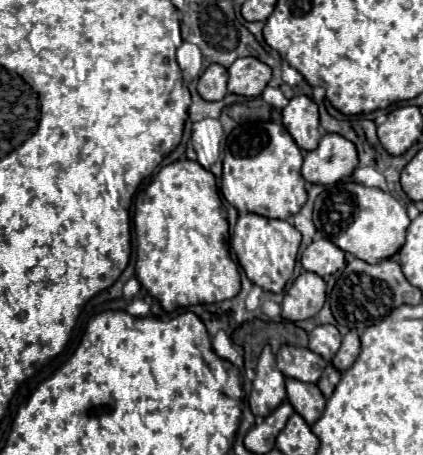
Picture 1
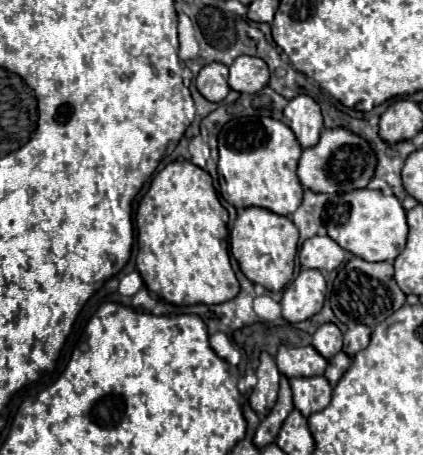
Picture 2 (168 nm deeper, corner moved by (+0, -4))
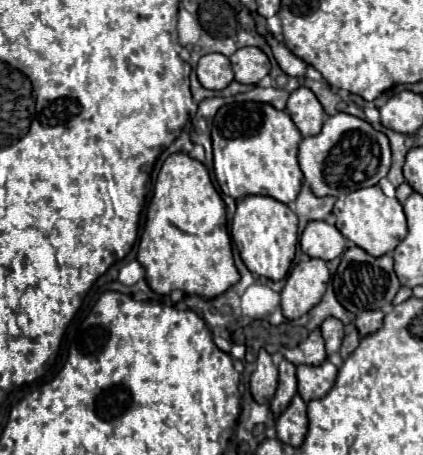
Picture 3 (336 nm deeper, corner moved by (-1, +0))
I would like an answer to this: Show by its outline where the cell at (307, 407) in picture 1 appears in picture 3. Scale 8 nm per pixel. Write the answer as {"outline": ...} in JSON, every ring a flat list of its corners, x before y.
{"outline":[[324,360,318,366,300,364,296,370,298,394,302,396,304,402,326,396,326,392,332,388,332,384,336,380,336,374,338,374,338,368,330,360]]}

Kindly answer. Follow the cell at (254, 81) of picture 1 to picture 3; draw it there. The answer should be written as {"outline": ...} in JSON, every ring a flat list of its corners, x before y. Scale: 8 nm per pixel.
{"outline":[[246,46,236,50,230,56,234,78,242,84,258,84,270,72,268,56,254,46]]}

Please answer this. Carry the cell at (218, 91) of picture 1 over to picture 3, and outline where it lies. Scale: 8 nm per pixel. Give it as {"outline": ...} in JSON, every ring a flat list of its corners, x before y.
{"outline":[[206,54,198,60,196,68,198,80,204,88,222,90,234,80,234,72,230,68,230,60,224,54]]}

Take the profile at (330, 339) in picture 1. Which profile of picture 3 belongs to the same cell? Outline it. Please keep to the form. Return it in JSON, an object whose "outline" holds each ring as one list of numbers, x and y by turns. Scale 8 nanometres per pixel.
{"outline":[[326,318,324,324,320,326,322,328,322,336,324,336,324,342,326,342,326,354,332,356,340,350,342,346,342,338,344,338,344,324,336,318]]}

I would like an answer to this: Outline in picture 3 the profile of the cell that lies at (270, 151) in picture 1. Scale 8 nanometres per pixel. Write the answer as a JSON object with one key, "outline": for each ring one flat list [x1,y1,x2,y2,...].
{"outline":[[234,102,222,106,212,122,212,148,214,148,214,174,220,190,226,196,242,198,248,194,262,194,276,198,278,202,290,204,296,200,300,186,302,186,302,170,298,166,298,160,294,156,294,146,298,152,298,144,302,140,302,134,298,132,292,118,276,110,270,104,262,102]]}

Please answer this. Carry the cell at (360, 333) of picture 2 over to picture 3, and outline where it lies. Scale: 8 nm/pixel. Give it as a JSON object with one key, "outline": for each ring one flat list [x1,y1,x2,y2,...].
{"outline":[[374,310,374,312,362,312,354,320,354,324,360,330,360,336,366,336,366,334,372,334,378,328,382,328,382,320,384,320,384,312,382,310]]}

